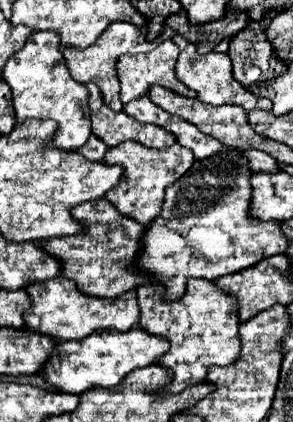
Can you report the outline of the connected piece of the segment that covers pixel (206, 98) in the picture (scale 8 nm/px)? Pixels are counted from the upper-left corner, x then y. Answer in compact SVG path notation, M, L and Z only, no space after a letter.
M188 43L188 47L180 53L178 57L178 65L176 65L176 77L188 85L190 89L194 89L198 93L198 99L210 105L226 105L226 103L234 103L244 107L246 111L256 109L256 103L260 97L256 97L252 91L248 91L244 85L240 85L234 77L232 77L232 63L230 57L226 53L216 53L210 51L206 55L198 55L196 47L192 43Z

